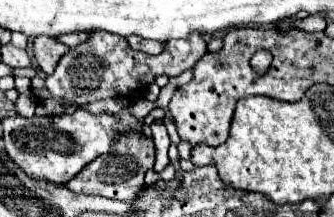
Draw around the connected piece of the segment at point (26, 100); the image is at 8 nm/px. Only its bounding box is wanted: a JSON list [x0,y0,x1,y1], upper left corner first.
[17,93,37,117]

